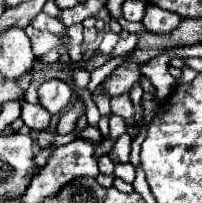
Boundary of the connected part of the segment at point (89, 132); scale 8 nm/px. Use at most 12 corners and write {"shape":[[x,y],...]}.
{"shape":[[87,125],[77,137],[99,145],[103,135],[97,127]]}

